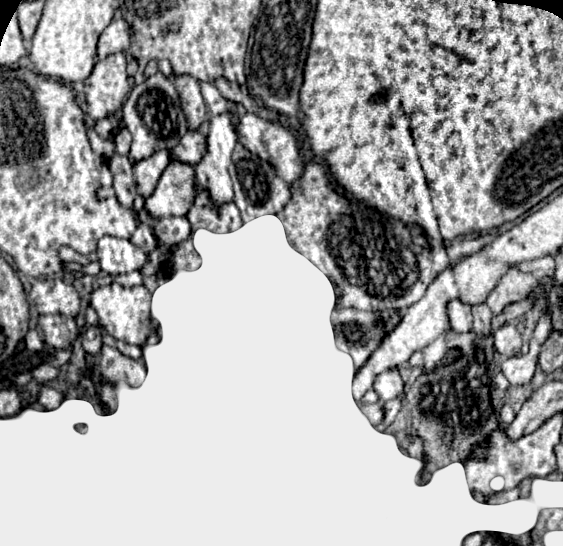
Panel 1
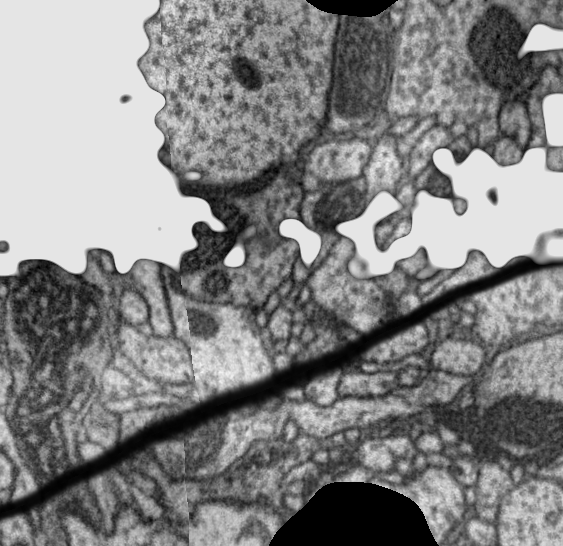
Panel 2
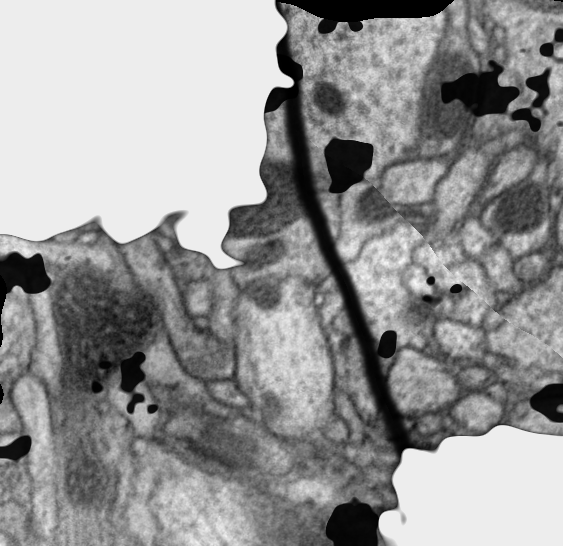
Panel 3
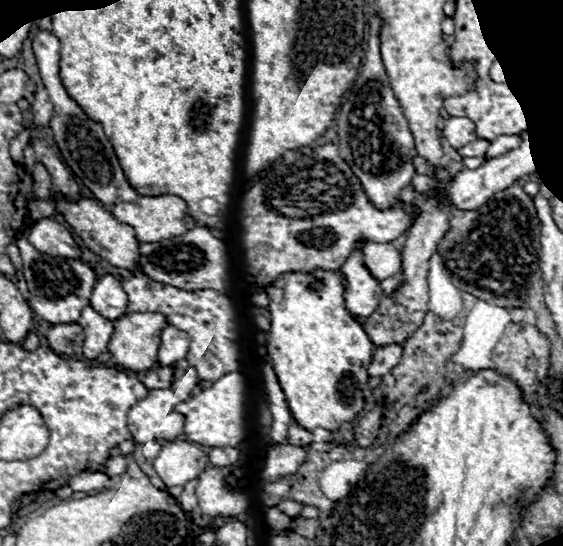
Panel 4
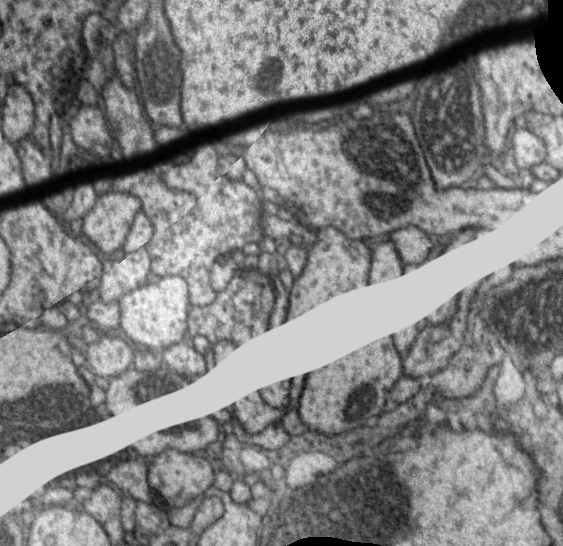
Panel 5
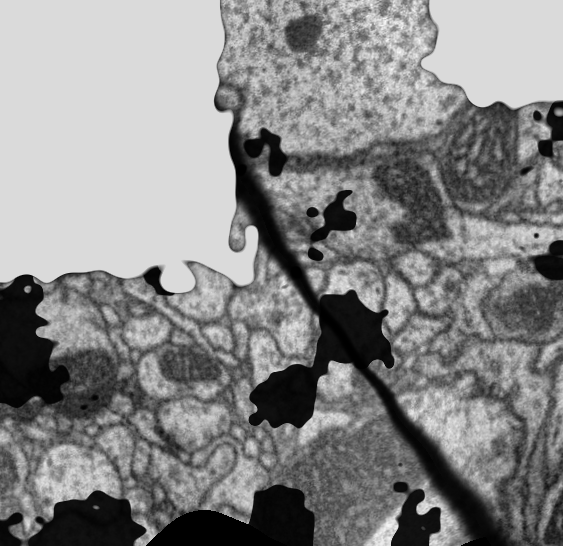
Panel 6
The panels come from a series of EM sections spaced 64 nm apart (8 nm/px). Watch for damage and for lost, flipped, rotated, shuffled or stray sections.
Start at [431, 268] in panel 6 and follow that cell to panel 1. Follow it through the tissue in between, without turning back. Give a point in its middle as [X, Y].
[389, 385]

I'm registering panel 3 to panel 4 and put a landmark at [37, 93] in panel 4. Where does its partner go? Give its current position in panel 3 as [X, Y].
[479, 25]

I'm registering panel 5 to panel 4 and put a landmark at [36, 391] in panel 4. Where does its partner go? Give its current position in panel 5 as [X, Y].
[11, 232]

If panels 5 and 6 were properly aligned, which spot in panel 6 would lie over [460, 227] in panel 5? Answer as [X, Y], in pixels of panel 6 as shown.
[472, 255]

